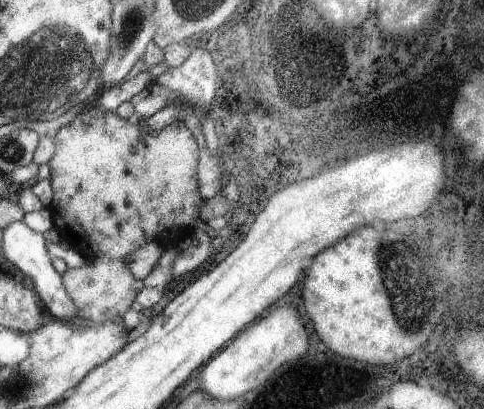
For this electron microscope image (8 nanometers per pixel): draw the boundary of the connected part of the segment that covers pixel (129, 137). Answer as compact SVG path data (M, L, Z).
M94 104L90 105L90 109L85 107L84 111L57 133L56 155L48 164L56 191L51 208L58 221L72 231L74 236L69 244L73 245L77 240L83 241L81 236L84 234L90 236L85 241L91 247L89 251L93 251L93 256L87 257L87 265L68 268L63 274L65 287L75 301L82 321L86 323L121 323L123 315L135 301L133 275L125 265L125 259L137 249L145 247L149 241L166 241L163 233L167 228L172 230L172 235L178 237L176 241L167 243L178 245L186 232L194 232L194 222L199 219L201 197L197 191L198 179L195 177L199 151L193 133L181 119L153 133L141 129L141 123L143 119L138 123L129 123L121 119L117 112L105 111Z

